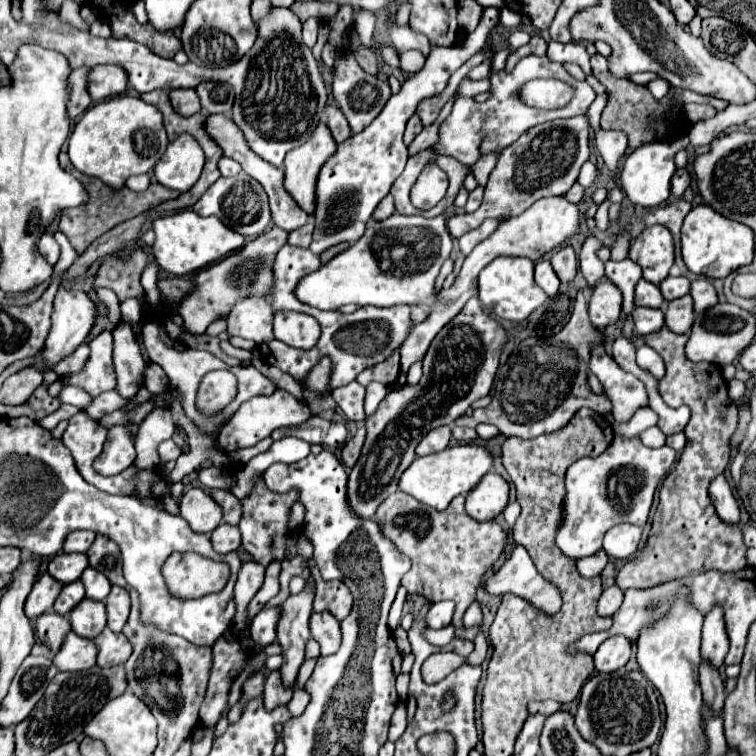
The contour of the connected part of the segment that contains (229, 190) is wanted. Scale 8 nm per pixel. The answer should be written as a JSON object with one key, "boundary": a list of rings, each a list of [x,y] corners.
{"boundary":[[[240,172],[234,178],[218,178],[204,196],[192,206],[192,210],[200,216],[216,216],[226,226],[236,230],[242,236],[260,236],[266,226],[270,224],[270,210],[268,210],[268,196],[264,188],[250,178],[246,172]]]}

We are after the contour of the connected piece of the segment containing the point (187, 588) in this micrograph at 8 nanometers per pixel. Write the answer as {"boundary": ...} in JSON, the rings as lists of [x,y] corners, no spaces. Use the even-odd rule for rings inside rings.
{"boundary":[[[174,552],[162,570],[170,594],[180,598],[198,598],[210,592],[218,592],[228,580],[226,564],[210,562],[200,554]]]}

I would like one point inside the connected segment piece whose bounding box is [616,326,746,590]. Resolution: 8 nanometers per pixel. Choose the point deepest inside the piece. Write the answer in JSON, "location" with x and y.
{"location":[686,538]}

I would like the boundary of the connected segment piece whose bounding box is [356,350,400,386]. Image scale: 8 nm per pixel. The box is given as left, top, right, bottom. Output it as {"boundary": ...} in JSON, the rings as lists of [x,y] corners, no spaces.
{"boundary":[[[394,350],[394,354],[390,358],[386,358],[380,364],[374,364],[370,368],[366,368],[364,372],[358,374],[356,382],[360,382],[362,386],[368,386],[370,382],[382,382],[386,386],[394,386],[396,380],[400,376],[400,364],[398,364],[398,350]]]}

